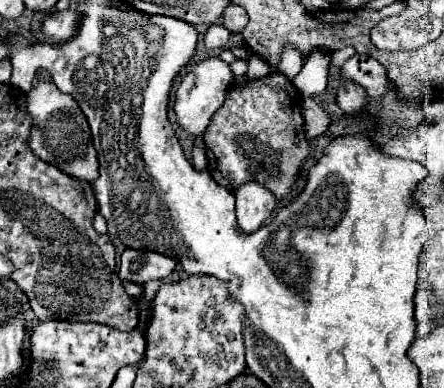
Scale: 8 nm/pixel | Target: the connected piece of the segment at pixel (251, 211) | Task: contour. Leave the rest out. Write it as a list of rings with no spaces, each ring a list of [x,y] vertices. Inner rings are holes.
[[[251,180],[237,188],[237,222],[243,232],[255,232],[275,210],[275,196],[263,184]]]

